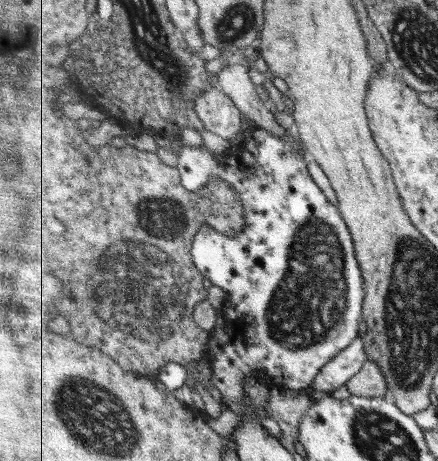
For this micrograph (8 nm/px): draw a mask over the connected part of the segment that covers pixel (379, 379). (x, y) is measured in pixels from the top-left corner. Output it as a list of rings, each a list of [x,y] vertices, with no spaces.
[[[367,360],[361,371],[353,376],[346,386],[352,395],[364,397],[389,397],[387,378],[377,360]]]

